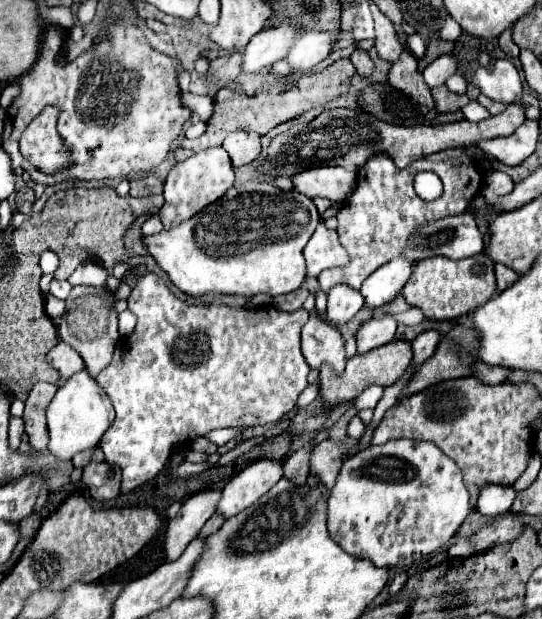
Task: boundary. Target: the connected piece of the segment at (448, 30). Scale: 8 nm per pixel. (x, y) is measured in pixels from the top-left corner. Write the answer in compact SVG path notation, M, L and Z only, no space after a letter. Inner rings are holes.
M448 17L446 23L444 23L444 27L440 29L440 37L446 39L446 41L454 41L454 39L458 39L460 33L462 33L462 27L460 27L452 17Z

